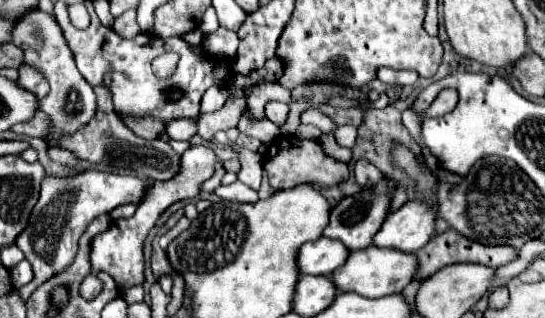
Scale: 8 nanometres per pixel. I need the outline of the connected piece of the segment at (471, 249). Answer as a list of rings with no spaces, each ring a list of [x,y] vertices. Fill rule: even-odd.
[[[449,229],[441,235],[435,235],[423,249],[417,251],[417,273],[415,277],[427,279],[429,275],[437,273],[441,267],[451,263],[481,263],[487,267],[501,267],[517,255],[515,247],[503,247],[503,245],[481,245],[475,241],[469,241],[455,229]]]

